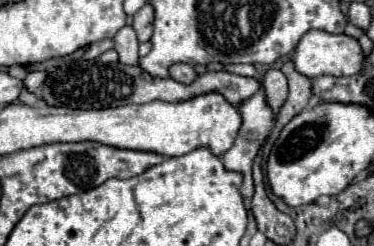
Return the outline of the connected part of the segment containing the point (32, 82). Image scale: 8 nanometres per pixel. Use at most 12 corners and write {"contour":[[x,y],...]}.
{"contour":[[45,71],[29,72],[24,85],[35,93],[46,81]]}

